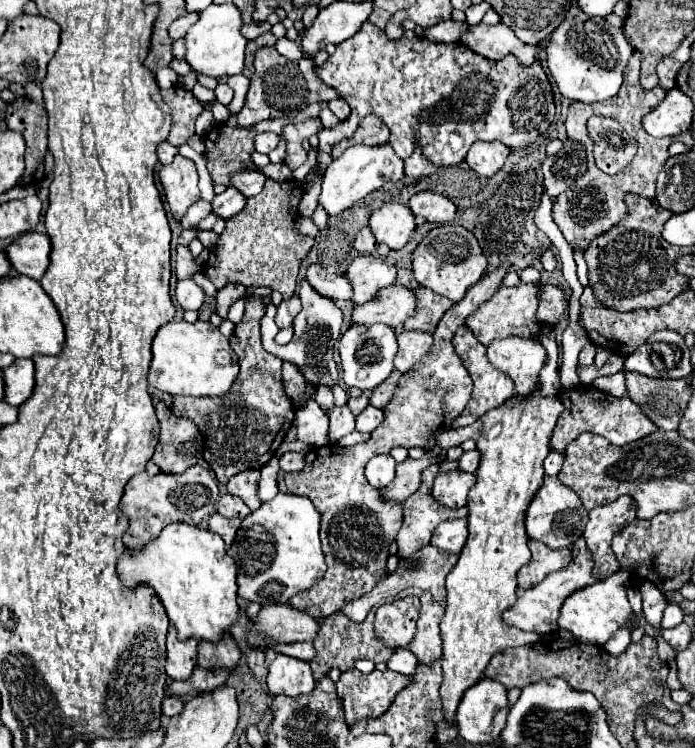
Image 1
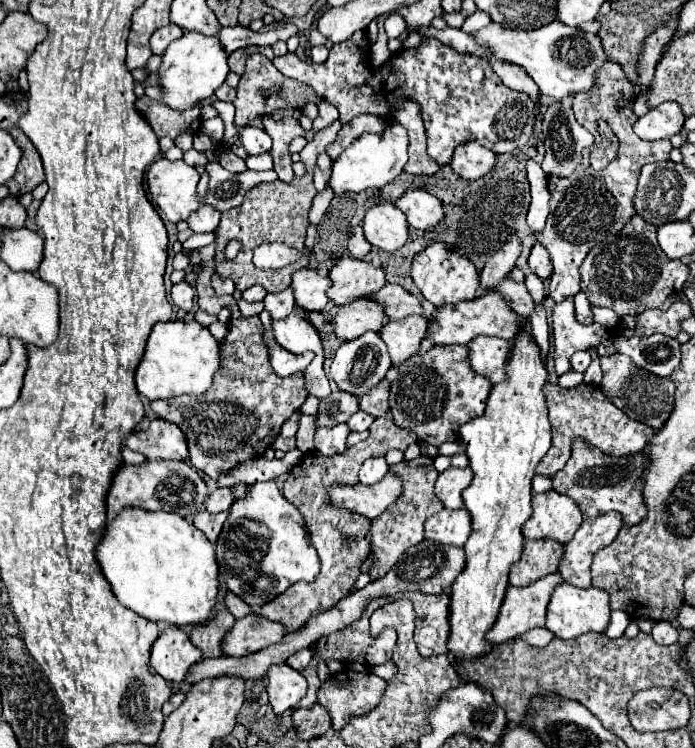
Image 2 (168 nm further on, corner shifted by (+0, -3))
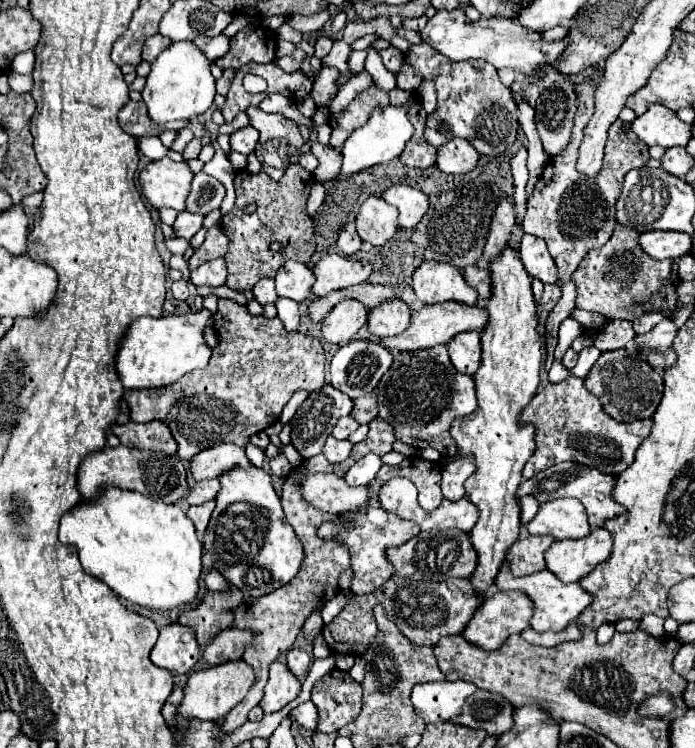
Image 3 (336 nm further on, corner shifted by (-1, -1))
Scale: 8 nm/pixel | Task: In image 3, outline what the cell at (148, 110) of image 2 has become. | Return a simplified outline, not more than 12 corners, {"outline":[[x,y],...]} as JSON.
{"outline":[[128,102],[118,120],[132,136],[158,136],[144,102]]}

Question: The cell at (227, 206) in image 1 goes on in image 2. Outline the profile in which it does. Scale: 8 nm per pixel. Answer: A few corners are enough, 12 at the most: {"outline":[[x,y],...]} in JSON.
{"outline":[[203,204],[187,218],[195,234],[213,232],[221,212]]}

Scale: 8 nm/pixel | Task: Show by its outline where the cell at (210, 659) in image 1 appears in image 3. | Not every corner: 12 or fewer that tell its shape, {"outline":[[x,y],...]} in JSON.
{"outline":[[208,592],[178,622],[202,648],[234,622],[242,592]]}

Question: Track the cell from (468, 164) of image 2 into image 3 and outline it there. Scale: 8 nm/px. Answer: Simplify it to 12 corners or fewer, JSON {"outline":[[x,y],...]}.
{"outline":[[464,138],[438,148],[444,174],[468,174],[478,166],[478,150]]}

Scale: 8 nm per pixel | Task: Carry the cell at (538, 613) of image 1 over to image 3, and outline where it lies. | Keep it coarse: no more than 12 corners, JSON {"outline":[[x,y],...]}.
{"outline":[[522,590],[488,596],[462,632],[484,650],[530,626]]}

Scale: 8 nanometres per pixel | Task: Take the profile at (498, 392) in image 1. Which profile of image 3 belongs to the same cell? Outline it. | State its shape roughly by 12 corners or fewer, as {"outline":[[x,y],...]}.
{"outline":[[444,344],[400,352],[376,394],[398,440],[454,458],[478,408]]}

